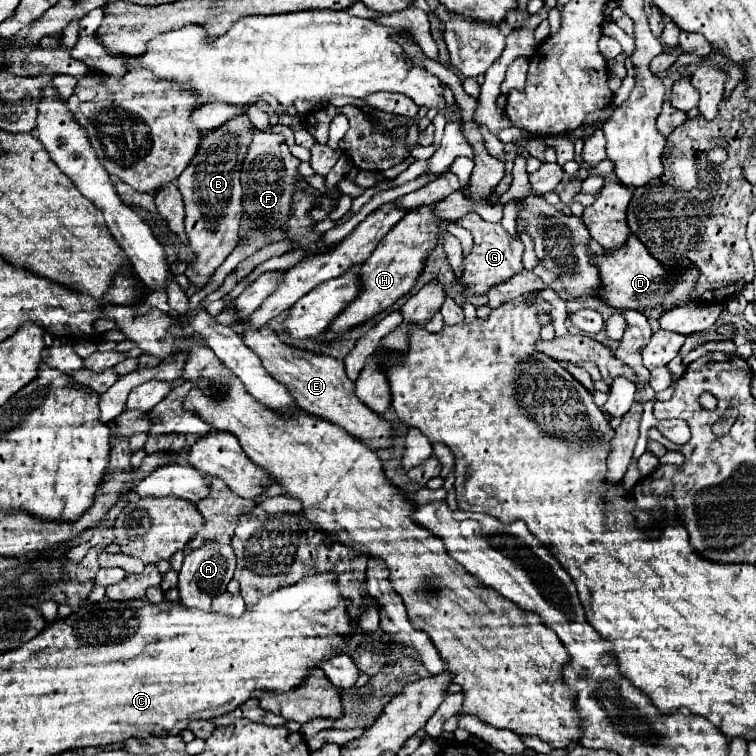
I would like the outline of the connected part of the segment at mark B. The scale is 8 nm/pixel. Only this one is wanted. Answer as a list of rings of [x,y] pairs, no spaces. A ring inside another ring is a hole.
[[[239,115],[227,121],[223,127],[207,133],[201,141],[197,155],[175,181],[177,189],[183,195],[185,233],[189,237],[189,247],[195,255],[185,275],[197,289],[203,289],[209,283],[215,269],[229,257],[229,253],[235,249],[235,241],[239,239],[241,221],[243,221],[241,219],[243,193],[239,185],[239,173],[241,173],[241,163],[251,143],[253,131],[255,129],[251,127],[247,115]]]

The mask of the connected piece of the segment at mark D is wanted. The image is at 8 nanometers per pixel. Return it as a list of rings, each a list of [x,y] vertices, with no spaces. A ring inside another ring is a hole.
[[[629,235],[627,243],[623,243],[623,247],[615,249],[615,251],[605,251],[603,255],[595,255],[595,259],[591,259],[591,263],[595,263],[595,267],[599,267],[599,291],[597,297],[613,309],[637,309],[641,313],[645,313],[647,317],[659,317],[663,311],[669,311],[675,305],[687,303],[689,301],[689,293],[691,287],[695,285],[695,277],[699,275],[699,271],[689,269],[689,271],[681,271],[677,273],[669,273],[665,271],[665,267],[655,261],[651,257],[651,253],[647,251],[647,247],[643,247],[643,243],[635,237]]]

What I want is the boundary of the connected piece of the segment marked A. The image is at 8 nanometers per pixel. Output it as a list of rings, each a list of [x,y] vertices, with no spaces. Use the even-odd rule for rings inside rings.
[[[203,545],[199,549],[193,549],[185,555],[183,567],[179,571],[179,593],[181,593],[181,605],[195,607],[201,611],[211,611],[211,601],[217,593],[227,589],[227,583],[233,579],[235,573],[235,553],[231,545]]]

